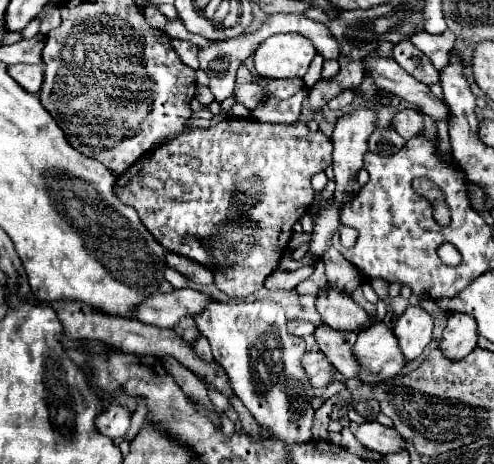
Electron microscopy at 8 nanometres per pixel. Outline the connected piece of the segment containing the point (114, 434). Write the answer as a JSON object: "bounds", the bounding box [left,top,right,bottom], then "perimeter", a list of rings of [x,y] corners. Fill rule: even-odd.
{"bounds":[95,405,133,441],"perimeter":[[[111,405],[107,407],[95,421],[97,425],[97,431],[99,433],[105,433],[107,437],[111,437],[113,441],[119,441],[125,437],[125,433],[129,431],[129,425],[131,425],[131,417],[133,413],[123,407],[123,405]]]}

